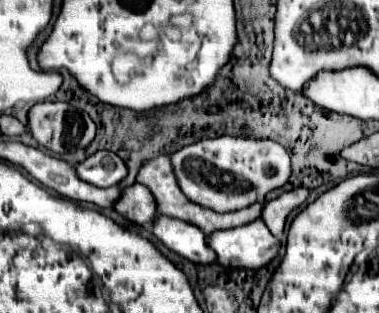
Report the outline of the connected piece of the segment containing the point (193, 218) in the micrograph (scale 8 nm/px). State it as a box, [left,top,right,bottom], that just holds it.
[136,155,262,235]

